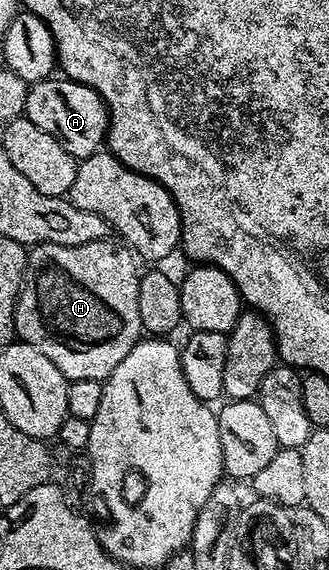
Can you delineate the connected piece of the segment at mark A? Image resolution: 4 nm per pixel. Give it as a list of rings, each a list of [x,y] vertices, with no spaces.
[[[56,80],[33,81],[29,84],[24,116],[30,119],[30,123],[38,123],[46,135],[54,135],[54,139],[58,139],[58,143],[62,143],[62,147],[66,147],[72,157],[89,157],[105,144],[108,136],[108,108],[90,87],[77,81]]]

